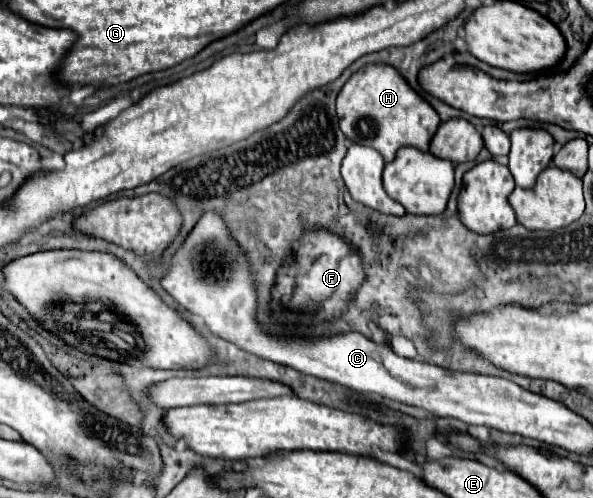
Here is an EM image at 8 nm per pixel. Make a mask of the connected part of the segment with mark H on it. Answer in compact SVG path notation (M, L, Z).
M368 64L366 68L354 72L338 94L336 112L340 118L340 130L346 138L354 144L378 150L384 162L392 162L396 150L402 146L414 146L428 152L428 144L440 124L436 110L420 98L394 68L384 64Z

